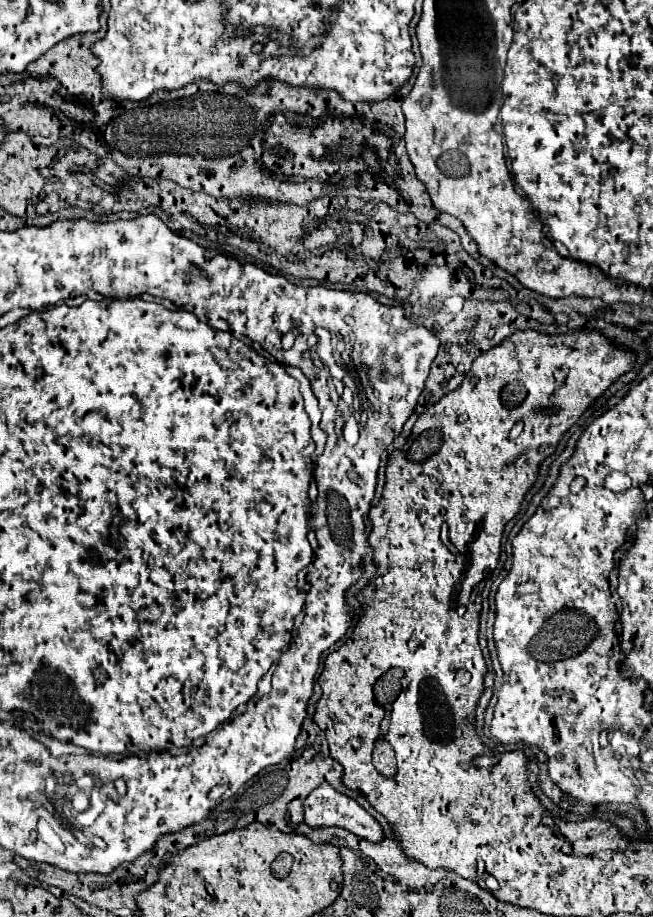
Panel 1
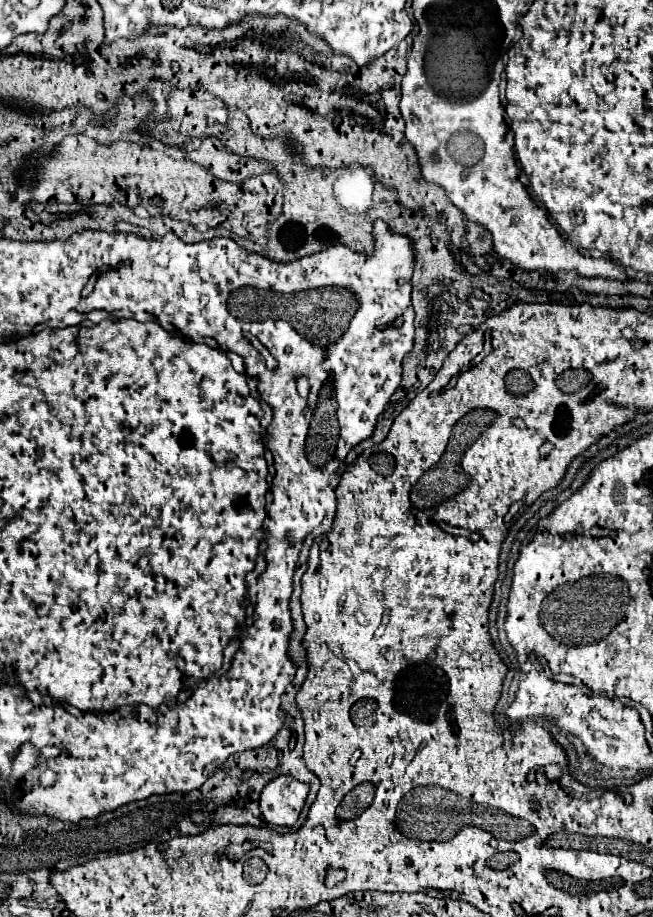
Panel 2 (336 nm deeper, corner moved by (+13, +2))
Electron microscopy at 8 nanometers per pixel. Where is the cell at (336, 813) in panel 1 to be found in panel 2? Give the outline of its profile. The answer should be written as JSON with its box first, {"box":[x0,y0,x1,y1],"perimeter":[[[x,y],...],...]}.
{"box":[260,777,302,827],"perimeter":[[[278,777],[270,781],[260,795],[260,811],[266,823],[292,827],[302,809],[302,781],[292,777]]]}

